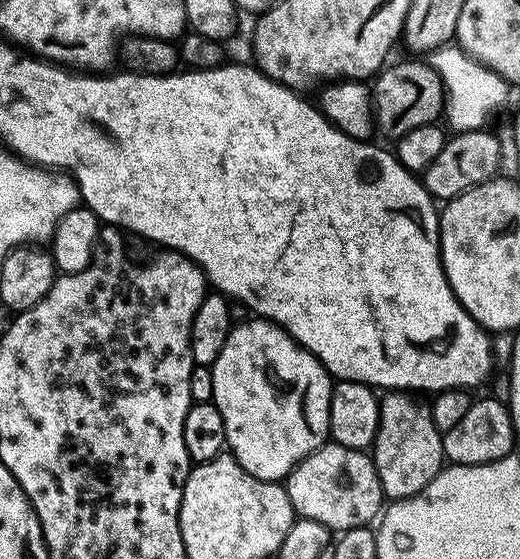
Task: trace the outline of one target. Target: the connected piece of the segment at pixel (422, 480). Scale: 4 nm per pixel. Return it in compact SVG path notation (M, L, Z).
M394 390L385 395L380 398L380 427L374 443L376 471L385 499L409 498L426 488L445 465L442 431L434 424L431 405L419 402L415 393Z

